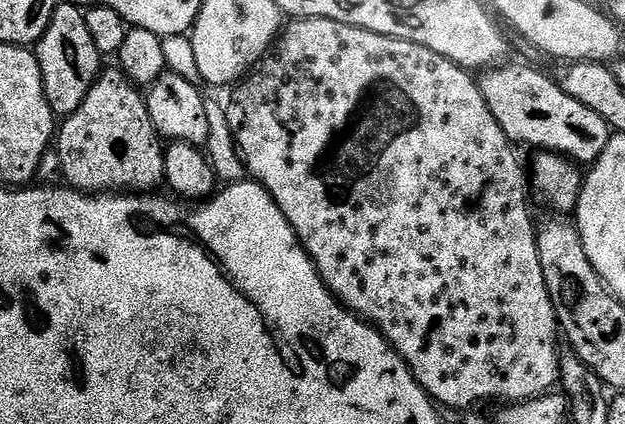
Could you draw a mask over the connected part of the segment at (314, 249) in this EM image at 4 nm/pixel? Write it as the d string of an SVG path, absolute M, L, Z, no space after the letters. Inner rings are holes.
M323 17L314 19L293 19L292 22L282 30L278 40L273 44L268 55L232 88L233 96L227 100L226 119L230 123L230 131L233 134L237 149L247 168L248 174L256 182L261 183L267 193L283 209L283 217L295 229L299 241L305 246L305 251L313 258L317 266L317 272L321 274L321 280L329 286L329 291L344 305L347 310L355 315L360 315L367 323L372 323L380 331L381 336L387 340L396 351L401 354L402 359L411 369L413 376L419 381L419 385L429 398L436 401L442 408L445 407L473 407L476 403L485 403L488 399L498 399L498 404L512 405L515 403L526 403L529 399L539 399L542 395L550 394L558 386L560 377L560 363L562 356L557 353L557 339L559 343L559 324L557 314L551 305L551 293L547 293L547 281L543 277L543 265L539 265L539 249L537 248L538 228L533 227L533 215L529 212L529 195L527 190L527 171L521 168L517 160L514 144L510 143L505 135L505 130L495 121L491 109L487 109L487 101L481 92L481 84L476 78L472 79L470 72L453 63L447 57L427 49L423 45L415 45L411 41L396 39L390 35L371 33L367 29L359 29L355 25L343 25L339 21L331 21Z

